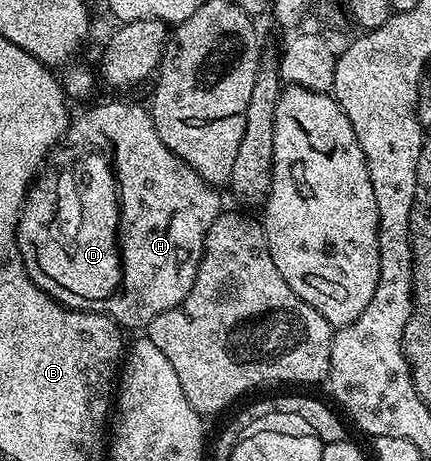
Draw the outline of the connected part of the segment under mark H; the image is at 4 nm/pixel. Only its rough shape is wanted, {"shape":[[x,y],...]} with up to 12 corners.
{"shape":[[138,103],[76,122],[118,176],[122,286],[145,328],[196,281],[221,194]]}

